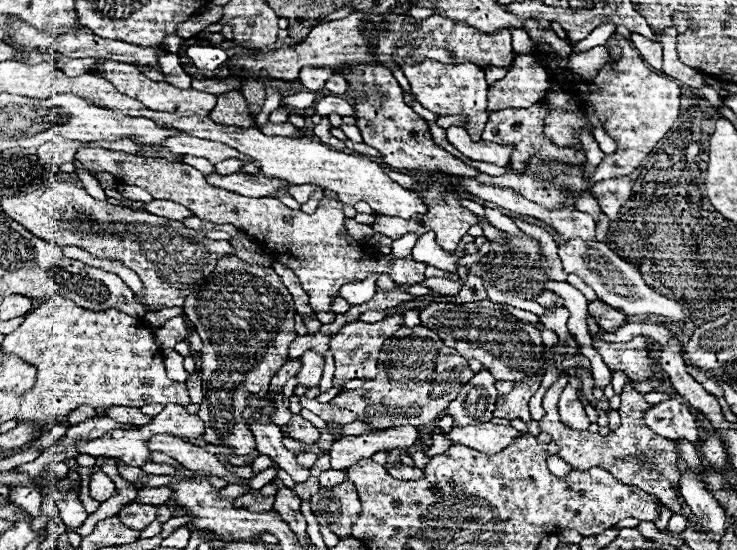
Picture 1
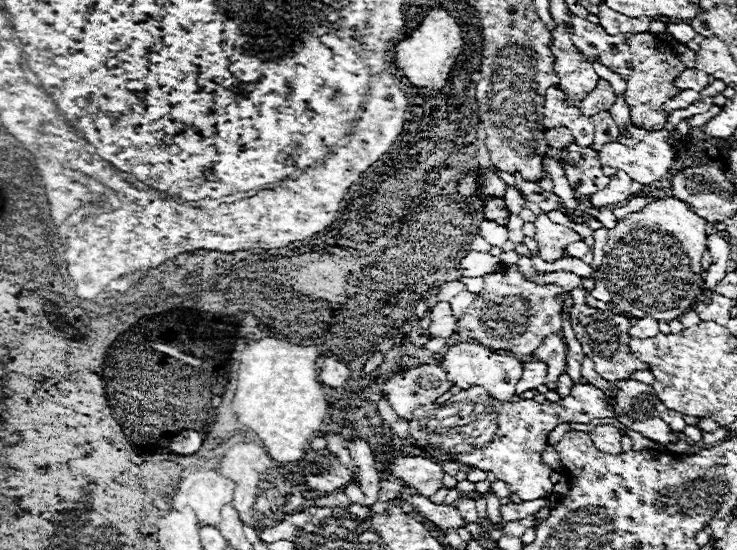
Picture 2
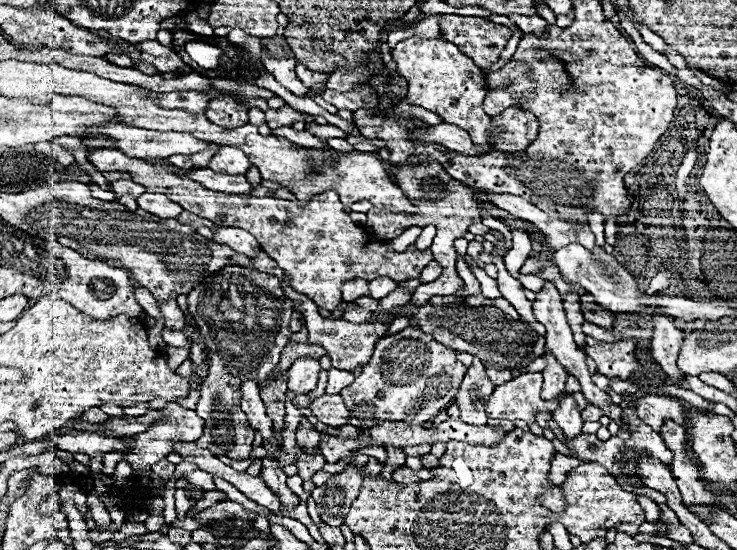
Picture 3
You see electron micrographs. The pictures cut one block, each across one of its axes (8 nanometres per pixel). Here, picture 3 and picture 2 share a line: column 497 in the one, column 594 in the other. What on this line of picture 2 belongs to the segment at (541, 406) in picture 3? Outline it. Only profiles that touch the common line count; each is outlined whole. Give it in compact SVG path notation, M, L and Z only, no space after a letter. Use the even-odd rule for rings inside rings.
M574 384L570 396L566 396L558 402L546 400L542 404L533 399L522 399L518 402L498 402L498 400L488 398L484 388L474 386L468 390L460 390L458 394L454 394L444 404L434 402L434 404L422 406L420 410L414 410L408 424L410 424L410 436L430 458L440 460L440 462L458 460L462 464L476 466L484 472L490 470L496 474L498 480L504 480L508 484L510 492L516 492L522 500L536 500L536 498L548 496L552 492L552 486L554 486L548 478L552 468L548 468L542 462L542 450L548 446L548 434L552 432L552 428L562 424L562 422L588 424L594 418L612 418L612 416L614 414L610 408L610 398L606 398L592 384Z

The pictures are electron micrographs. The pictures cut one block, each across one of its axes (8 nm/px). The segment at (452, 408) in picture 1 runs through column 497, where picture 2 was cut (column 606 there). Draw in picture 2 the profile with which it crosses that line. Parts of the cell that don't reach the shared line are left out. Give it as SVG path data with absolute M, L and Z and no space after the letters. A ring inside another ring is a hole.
M638 380L614 382L614 386L618 388L616 394L605 392L607 397L614 400L614 414L618 414L618 416L628 414L630 418L658 416L658 418L664 418L674 432L684 430L686 422L682 420L682 414L674 412L674 410L666 410L664 404L660 402L660 398L656 396L656 392L652 390L652 386L642 384Z

